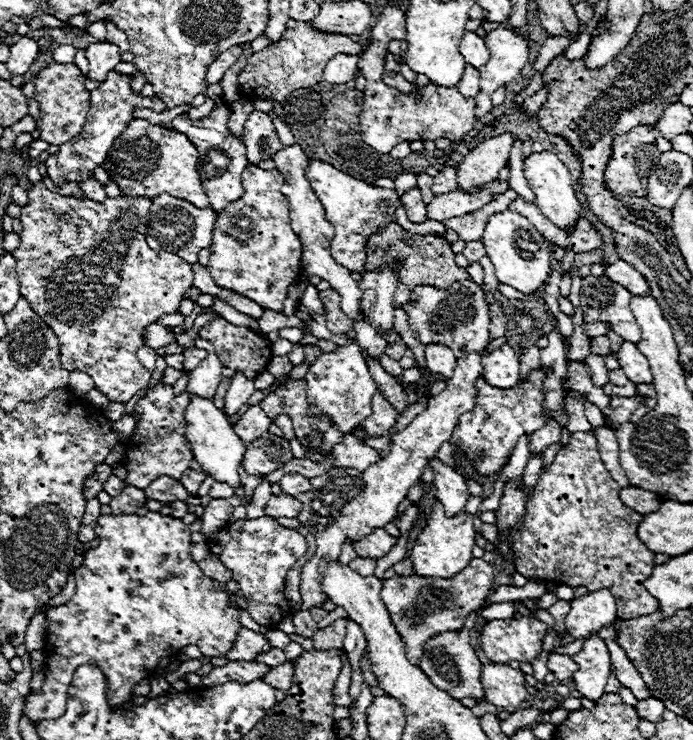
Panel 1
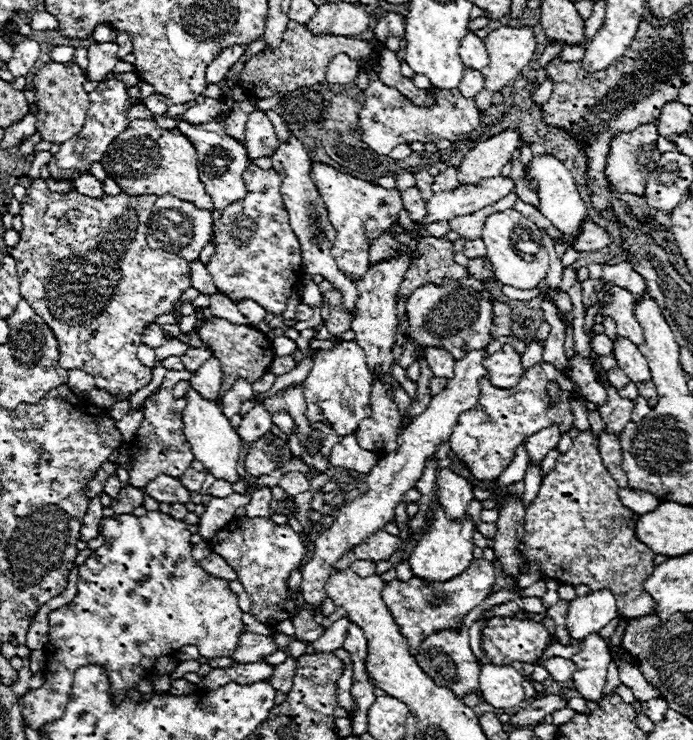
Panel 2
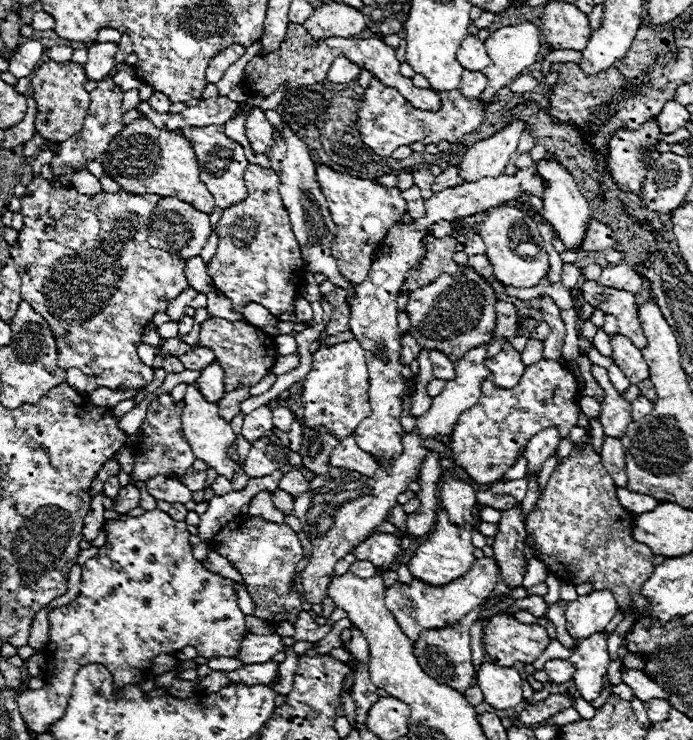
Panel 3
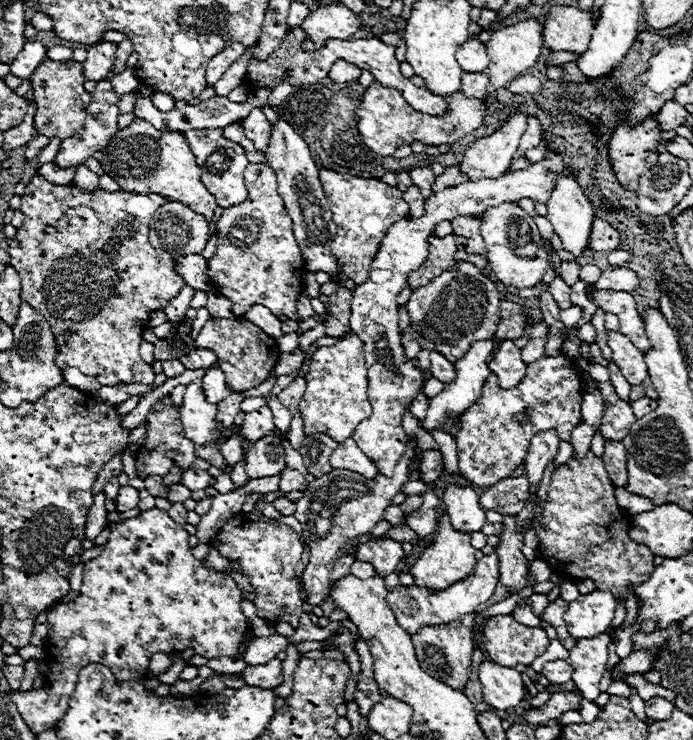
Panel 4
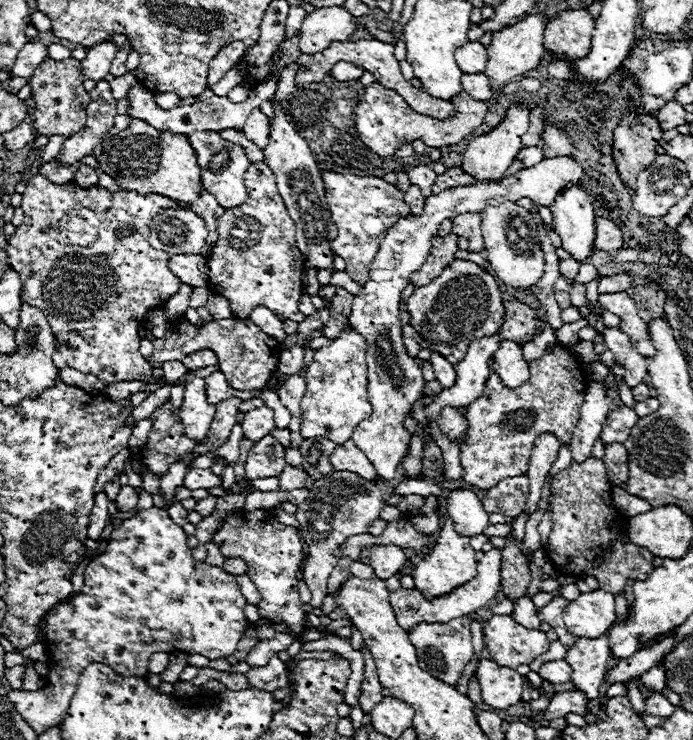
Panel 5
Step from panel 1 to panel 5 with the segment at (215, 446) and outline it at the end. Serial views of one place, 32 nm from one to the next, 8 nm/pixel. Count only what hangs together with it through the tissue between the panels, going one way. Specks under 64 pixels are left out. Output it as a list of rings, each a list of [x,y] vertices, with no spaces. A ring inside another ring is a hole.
[[[196,376],[184,384],[184,404],[180,408],[180,420],[186,428],[186,434],[200,442],[208,428],[210,422],[216,414],[216,406],[206,402],[206,390],[204,390],[204,378]]]

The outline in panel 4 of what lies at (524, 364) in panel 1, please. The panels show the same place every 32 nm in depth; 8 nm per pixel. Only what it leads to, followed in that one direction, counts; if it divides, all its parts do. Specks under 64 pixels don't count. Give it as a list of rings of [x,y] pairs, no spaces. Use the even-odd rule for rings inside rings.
[[[549,333],[543,338],[533,338],[528,340],[526,346],[521,350],[522,360],[526,363],[532,363],[544,355],[545,344]]]

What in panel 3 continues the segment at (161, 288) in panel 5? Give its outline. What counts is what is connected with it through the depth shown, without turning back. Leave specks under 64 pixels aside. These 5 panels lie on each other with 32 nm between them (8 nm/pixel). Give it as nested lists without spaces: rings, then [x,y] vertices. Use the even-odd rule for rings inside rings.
[[[42,176],[32,178],[22,198],[24,226],[18,240],[10,246],[10,258],[22,280],[22,300],[26,300],[50,324],[58,340],[60,368],[80,368],[94,376],[106,388],[136,388],[154,380],[154,370],[144,366],[136,350],[142,344],[142,332],[156,312],[166,312],[170,302],[188,286],[184,264],[172,254],[149,245],[150,216],[160,196],[140,196],[130,192],[100,192],[96,196],[80,194],[76,188],[52,188]]]

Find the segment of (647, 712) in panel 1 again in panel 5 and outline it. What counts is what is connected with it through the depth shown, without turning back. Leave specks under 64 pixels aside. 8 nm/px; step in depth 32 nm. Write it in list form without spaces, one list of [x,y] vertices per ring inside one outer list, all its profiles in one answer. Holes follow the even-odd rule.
[[[652,694],[646,700],[646,712],[650,712],[652,716],[670,716],[676,708],[670,704],[670,700],[664,694]]]

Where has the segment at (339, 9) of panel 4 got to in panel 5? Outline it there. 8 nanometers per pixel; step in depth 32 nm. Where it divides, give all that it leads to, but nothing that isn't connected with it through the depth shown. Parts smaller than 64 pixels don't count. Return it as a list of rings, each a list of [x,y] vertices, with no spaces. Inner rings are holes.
[[[344,6],[316,8],[310,12],[300,28],[300,52],[316,54],[328,48],[334,40],[348,40],[356,30],[354,16]]]

